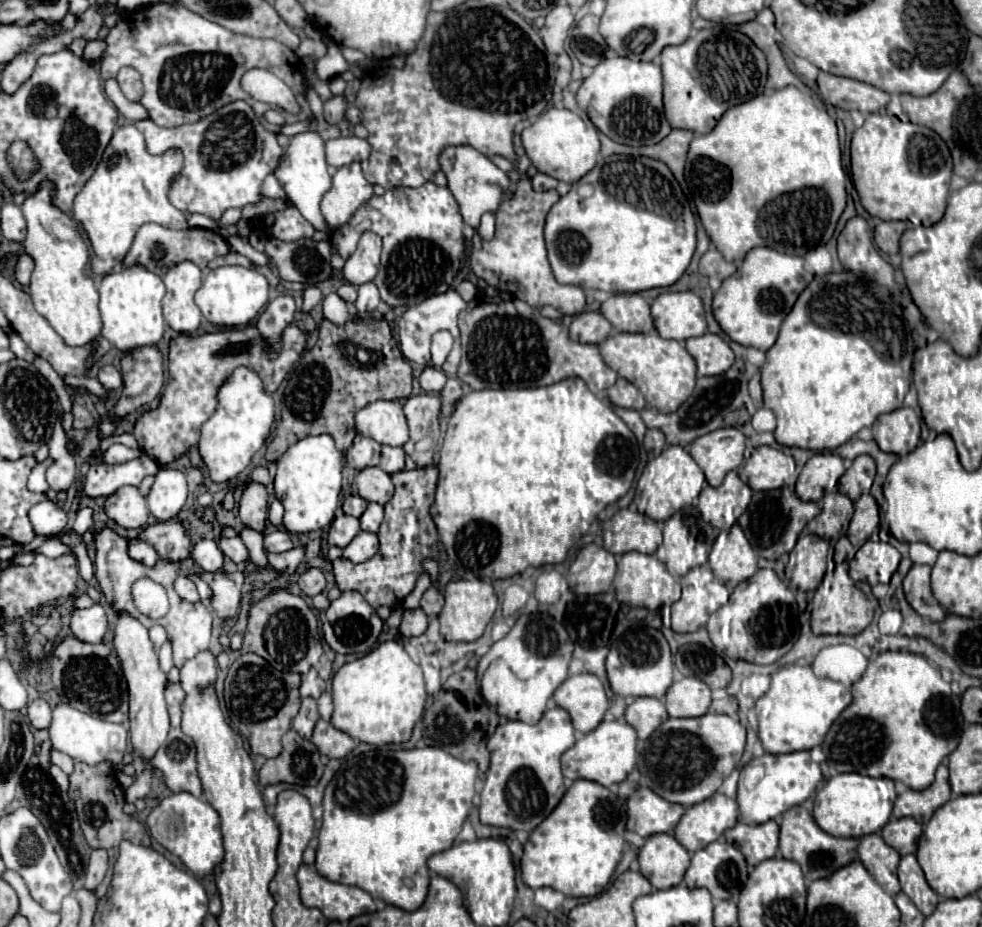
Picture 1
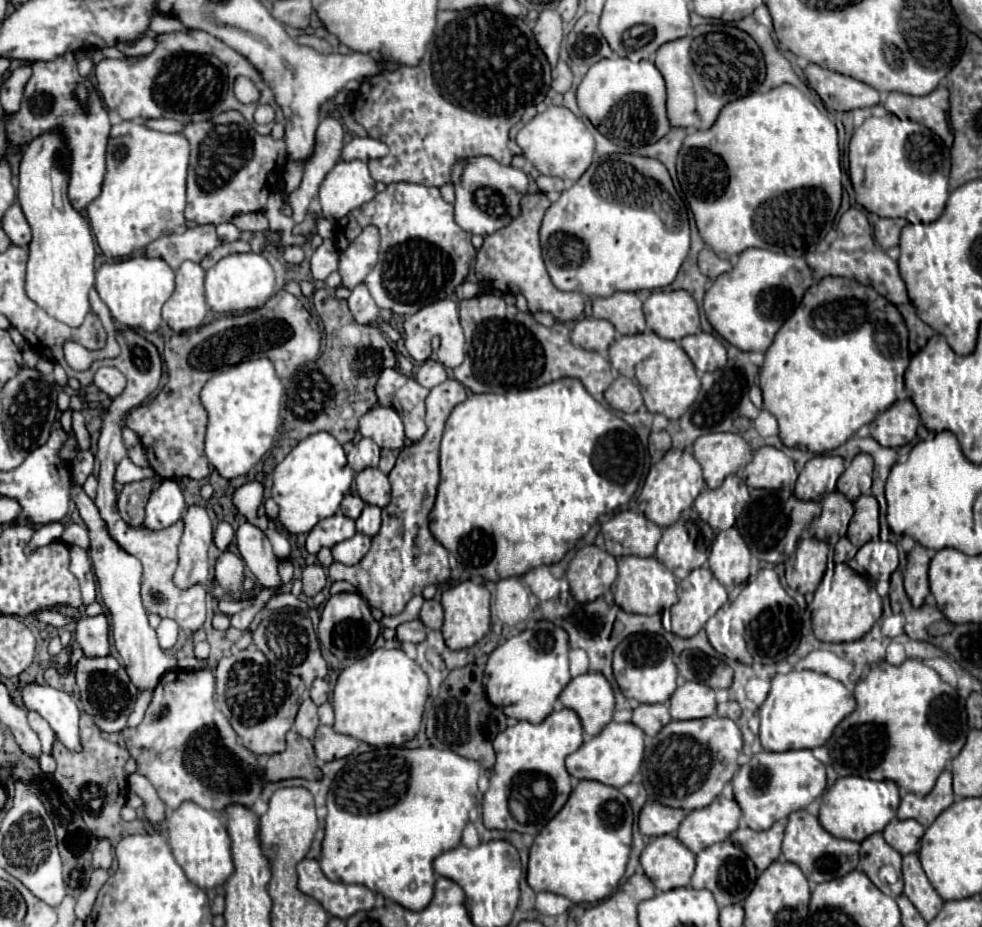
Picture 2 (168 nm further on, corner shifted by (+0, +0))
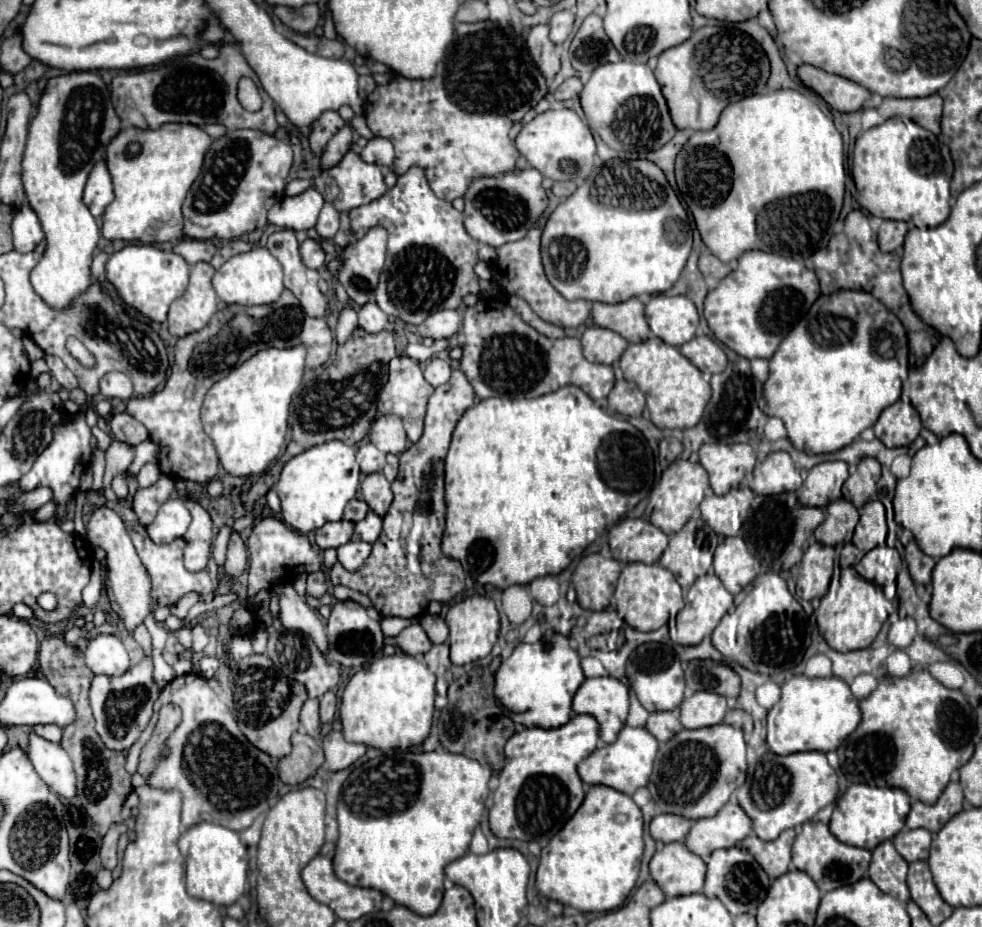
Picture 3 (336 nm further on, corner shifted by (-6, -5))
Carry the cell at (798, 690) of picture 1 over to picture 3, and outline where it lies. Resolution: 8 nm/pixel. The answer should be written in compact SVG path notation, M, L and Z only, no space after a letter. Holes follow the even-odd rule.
M804 674L792 676L782 684L780 702L768 712L768 748L774 754L794 754L804 750L830 752L848 738L860 722L858 700L852 696L850 686L832 678L808 678Z

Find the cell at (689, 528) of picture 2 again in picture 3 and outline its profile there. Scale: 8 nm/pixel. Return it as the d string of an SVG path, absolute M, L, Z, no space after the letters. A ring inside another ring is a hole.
M690 518L680 532L670 536L670 544L664 550L664 568L668 568L676 576L678 584L688 590L696 582L696 578L704 576L712 566L712 554L716 550L716 544L718 536L714 534L714 530L702 518Z

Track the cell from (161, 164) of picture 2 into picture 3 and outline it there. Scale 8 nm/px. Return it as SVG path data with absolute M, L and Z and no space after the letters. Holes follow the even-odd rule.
M162 124L158 130L140 130L140 128L124 128L112 144L108 144L106 166L110 170L114 182L114 202L104 212L104 228L102 234L108 240L126 240L126 242L170 242L182 236L182 202L188 194L188 188L196 180L204 156L212 144L212 138L196 124Z

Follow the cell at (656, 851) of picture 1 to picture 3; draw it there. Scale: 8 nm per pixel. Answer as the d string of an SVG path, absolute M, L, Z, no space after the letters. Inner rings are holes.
M682 842L666 844L650 860L650 874L666 898L702 892L706 864Z

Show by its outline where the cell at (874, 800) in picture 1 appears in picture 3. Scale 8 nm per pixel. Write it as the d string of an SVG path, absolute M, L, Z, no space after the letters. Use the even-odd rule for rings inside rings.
M852 784L844 796L836 802L830 820L832 834L844 842L858 848L874 850L880 842L894 838L906 824L910 812L910 798L900 788L872 788L868 784Z

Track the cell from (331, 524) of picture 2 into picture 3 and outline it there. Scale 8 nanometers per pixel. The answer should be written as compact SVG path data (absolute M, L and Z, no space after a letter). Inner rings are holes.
M348 520L328 522L320 530L316 530L316 544L320 546L320 550L338 548L352 538L352 532L354 532L354 524Z

